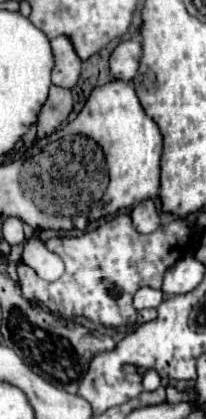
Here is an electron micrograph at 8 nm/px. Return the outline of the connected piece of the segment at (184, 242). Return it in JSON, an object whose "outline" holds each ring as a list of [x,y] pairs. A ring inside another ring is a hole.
{"outline":[[[120,214],[114,220],[82,234],[82,236],[72,236],[72,238],[50,238],[46,242],[46,248],[56,252],[64,264],[66,270],[60,276],[60,280],[55,282],[44,281],[26,264],[19,262],[17,273],[23,296],[37,304],[46,306],[48,310],[60,314],[62,318],[74,318],[74,316],[84,316],[92,320],[94,324],[106,326],[106,328],[122,328],[122,326],[134,326],[136,324],[136,308],[132,306],[132,296],[138,288],[150,286],[150,288],[160,288],[162,286],[162,276],[164,272],[184,256],[186,246],[190,244],[190,226],[186,220],[174,220],[166,226],[156,228],[152,234],[140,234],[134,230],[132,220],[128,214]]]}

